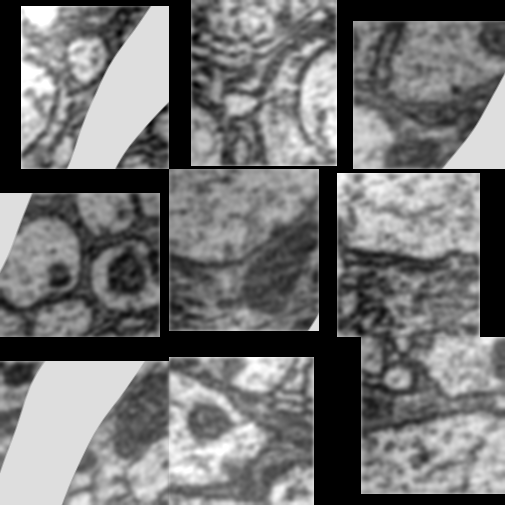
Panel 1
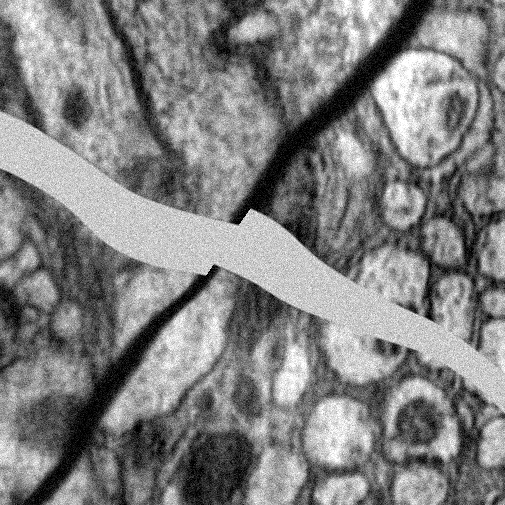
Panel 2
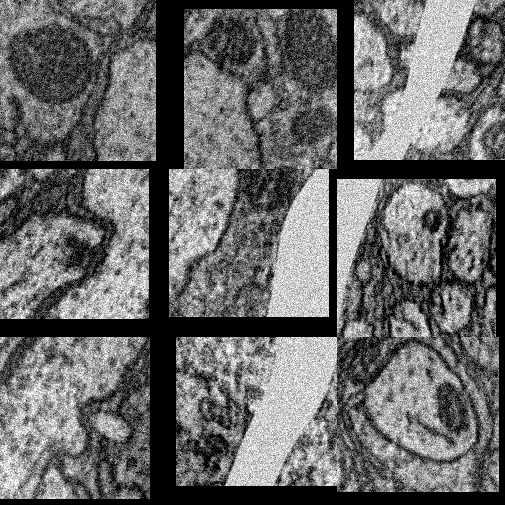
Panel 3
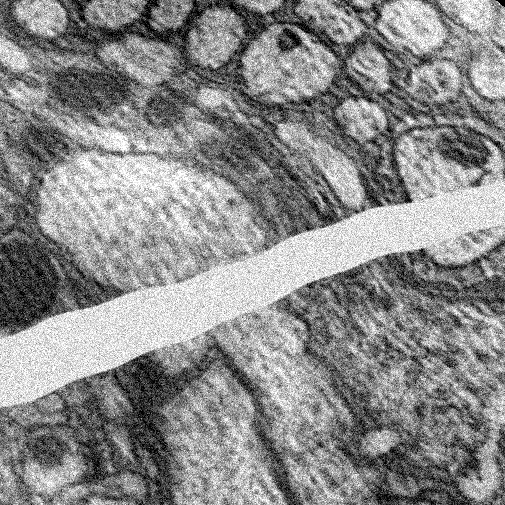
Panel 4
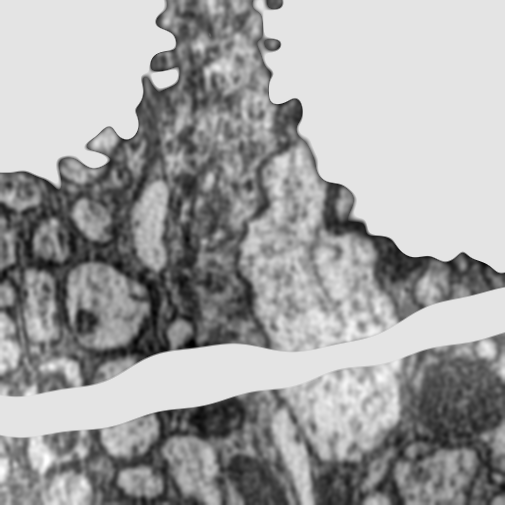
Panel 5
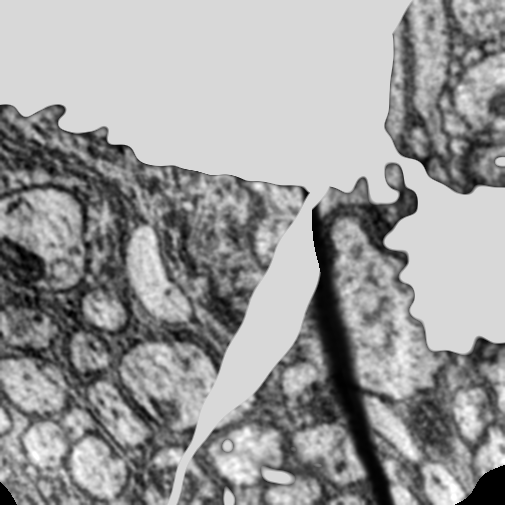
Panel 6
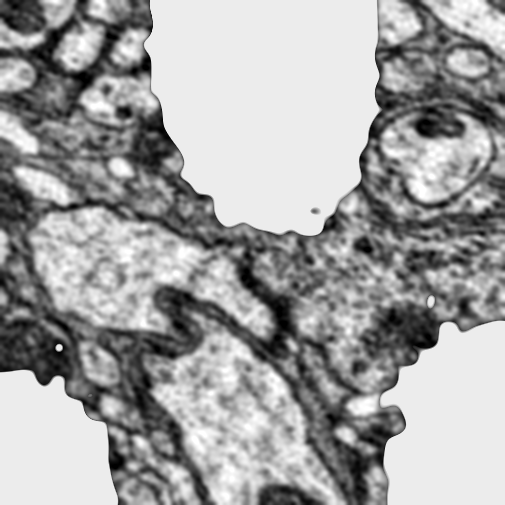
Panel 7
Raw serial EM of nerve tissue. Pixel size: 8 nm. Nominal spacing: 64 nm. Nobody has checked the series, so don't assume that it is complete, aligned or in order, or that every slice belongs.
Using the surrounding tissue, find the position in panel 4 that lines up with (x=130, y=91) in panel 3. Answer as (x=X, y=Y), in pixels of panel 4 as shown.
(x=77, y=227)

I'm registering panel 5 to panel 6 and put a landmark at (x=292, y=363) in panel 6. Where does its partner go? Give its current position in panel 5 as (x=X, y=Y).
(x=185, y=312)

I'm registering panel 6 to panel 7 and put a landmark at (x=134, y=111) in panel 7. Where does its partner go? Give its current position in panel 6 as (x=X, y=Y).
(x=331, y=435)

